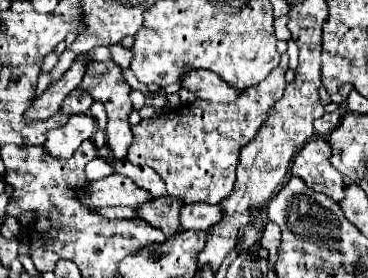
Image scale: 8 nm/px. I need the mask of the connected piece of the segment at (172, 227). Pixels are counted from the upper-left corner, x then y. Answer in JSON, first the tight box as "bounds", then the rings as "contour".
{"bounds":[138,197,184,237],"contour":[[[158,197],[140,205],[138,217],[152,223],[152,227],[158,227],[166,237],[172,237],[172,233],[176,233],[180,227],[180,205],[184,203],[176,201],[174,197]]]}

